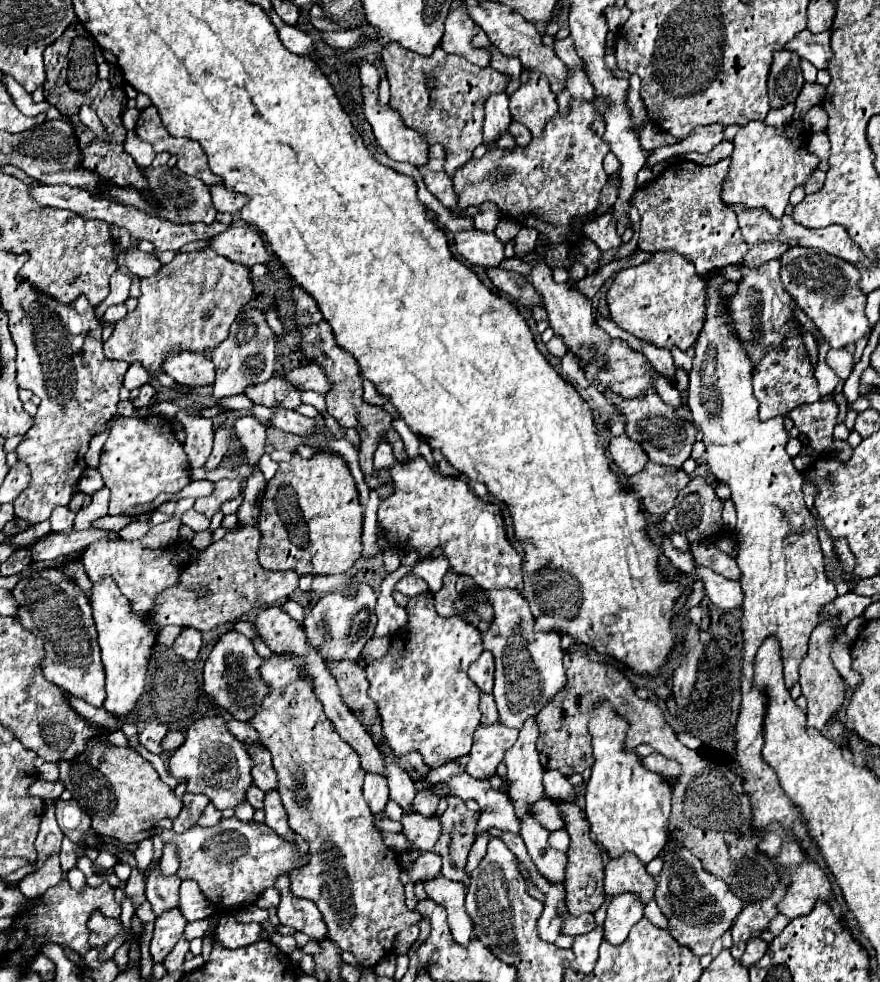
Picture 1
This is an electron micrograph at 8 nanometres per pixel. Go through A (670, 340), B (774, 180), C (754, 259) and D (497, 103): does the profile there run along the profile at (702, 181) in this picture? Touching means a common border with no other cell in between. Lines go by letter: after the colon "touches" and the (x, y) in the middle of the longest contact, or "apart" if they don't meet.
A: touches (684, 257)
B: touches (722, 184)
C: touches (744, 254)
D: apart

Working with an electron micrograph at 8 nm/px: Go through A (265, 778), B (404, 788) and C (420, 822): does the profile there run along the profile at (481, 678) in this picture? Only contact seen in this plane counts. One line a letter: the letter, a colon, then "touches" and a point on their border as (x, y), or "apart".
A: apart
B: apart
C: apart

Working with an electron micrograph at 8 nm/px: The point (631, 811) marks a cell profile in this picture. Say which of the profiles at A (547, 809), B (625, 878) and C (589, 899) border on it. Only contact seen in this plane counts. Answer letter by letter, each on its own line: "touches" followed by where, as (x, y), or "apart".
A: apart
B: touches (628, 854)
C: touches (591, 835)

